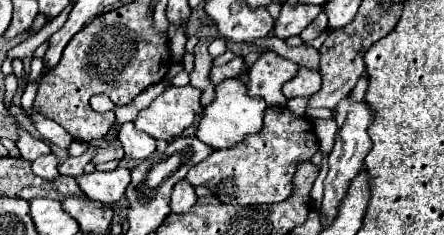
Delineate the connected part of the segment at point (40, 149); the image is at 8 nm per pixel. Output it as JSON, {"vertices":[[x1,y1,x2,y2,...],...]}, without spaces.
{"vertices":[[18,128,18,140,16,140,16,146,20,148,22,158,26,158,26,160,36,160,36,158,40,158,40,156,52,152,52,148,50,148,48,142,30,136,30,134,24,132,22,128]]}

